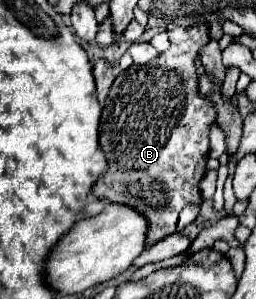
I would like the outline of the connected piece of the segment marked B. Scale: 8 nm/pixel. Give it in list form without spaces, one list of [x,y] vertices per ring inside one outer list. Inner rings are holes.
[[[170,23],[166,33],[170,40],[169,51],[149,65],[131,65],[129,69],[121,71],[109,89],[99,125],[99,149],[105,153],[109,169],[93,185],[93,197],[105,197],[107,203],[119,203],[137,209],[149,221],[147,247],[151,247],[161,237],[183,231],[197,219],[203,201],[199,181],[207,171],[209,127],[215,121],[215,107],[197,93],[195,69],[195,57],[211,41],[209,27],[177,27]]]

